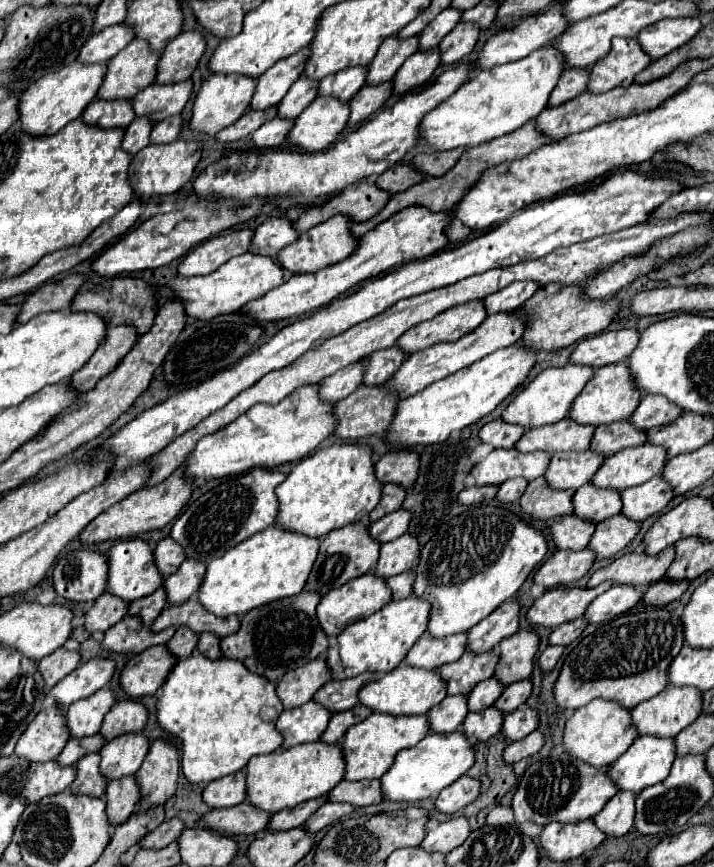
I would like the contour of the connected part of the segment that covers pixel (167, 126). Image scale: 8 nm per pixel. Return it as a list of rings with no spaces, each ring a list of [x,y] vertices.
[[[169,116],[153,126],[149,134],[149,144],[169,144],[177,138],[179,130],[181,130],[181,116]]]

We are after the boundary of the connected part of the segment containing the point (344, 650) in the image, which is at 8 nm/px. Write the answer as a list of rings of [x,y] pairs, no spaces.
[[[415,596],[393,600],[385,604],[379,612],[375,612],[369,618],[363,618],[361,622],[349,624],[339,634],[339,666],[341,670],[333,674],[335,680],[345,680],[351,676],[357,676],[361,672],[373,672],[373,674],[387,674],[391,672],[409,652],[409,648],[415,644],[415,640],[425,632],[429,618],[429,604],[425,600],[419,600]]]

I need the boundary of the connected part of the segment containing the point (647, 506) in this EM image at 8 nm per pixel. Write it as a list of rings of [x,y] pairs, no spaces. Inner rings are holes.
[[[655,476],[645,484],[621,492],[621,514],[633,522],[643,522],[645,518],[661,512],[671,498],[673,490],[669,488],[669,484],[661,476]]]

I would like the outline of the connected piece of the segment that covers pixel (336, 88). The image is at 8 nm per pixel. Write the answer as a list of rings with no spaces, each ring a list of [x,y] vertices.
[[[347,68],[345,72],[337,72],[337,76],[327,76],[321,80],[317,96],[335,96],[341,102],[349,102],[363,84],[365,68]]]

